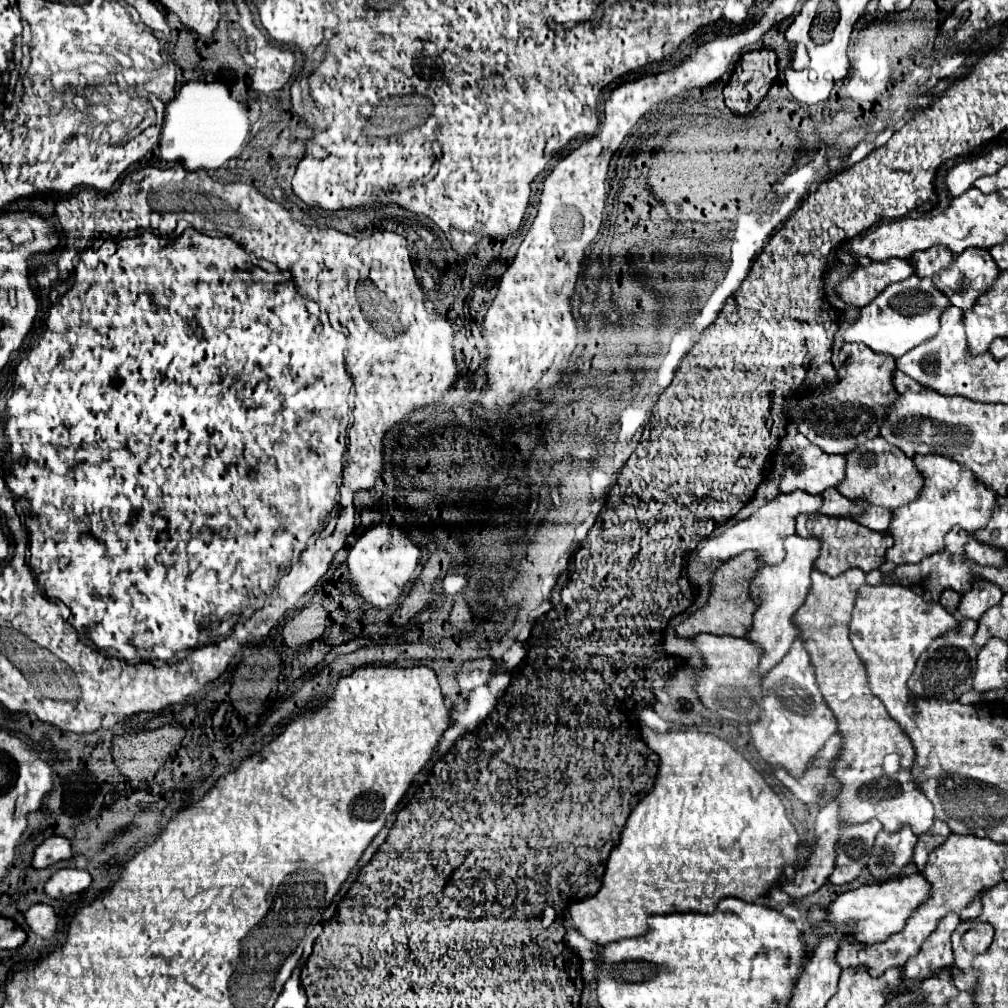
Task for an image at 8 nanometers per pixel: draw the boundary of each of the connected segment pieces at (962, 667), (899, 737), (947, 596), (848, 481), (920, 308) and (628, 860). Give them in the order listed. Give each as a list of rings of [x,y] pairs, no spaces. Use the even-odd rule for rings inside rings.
[[[963,618],[961,620],[961,628],[955,632],[949,632],[947,636],[936,638],[926,652],[922,652],[922,656],[916,662],[916,668],[908,680],[908,686],[914,694],[918,696],[930,696],[930,698],[940,698],[940,700],[958,700],[960,694],[966,692],[966,688],[970,688],[972,678],[974,678],[974,668],[976,668],[976,654],[978,648],[972,642],[972,636],[977,630],[977,622]],[[951,634],[960,634],[960,636],[948,636]]]
[[[858,568],[846,570],[840,576],[828,576],[818,570],[812,572],[812,590],[794,614],[794,626],[804,640],[810,662],[816,670],[818,688],[838,722],[842,746],[838,760],[830,766],[840,790],[834,800],[840,804],[840,824],[862,824],[872,818],[880,820],[884,830],[896,832],[902,824],[910,824],[914,834],[922,834],[934,822],[934,808],[922,792],[916,790],[910,768],[914,748],[902,728],[890,720],[884,704],[872,696],[866,684],[866,668],[852,648],[846,622],[854,608],[854,596],[866,582],[866,574]]]
[[[946,590],[946,592],[940,596],[940,604],[942,604],[950,614],[958,610],[960,600],[962,600],[962,596],[960,596],[958,592],[954,592],[954,590]]]
[[[882,438],[862,442],[848,452],[844,474],[844,480],[836,486],[842,496],[850,500],[866,500],[874,506],[884,506],[890,510],[914,500],[914,496],[918,496],[918,484],[922,482],[918,480],[918,472],[914,472],[914,462]]]
[[[912,276],[904,282],[888,286],[878,298],[864,306],[856,322],[850,324],[842,338],[844,342],[862,342],[876,354],[900,358],[910,348],[922,344],[924,340],[934,336],[934,332],[938,332],[938,316],[948,306],[950,302],[946,300],[946,296],[942,296],[942,292],[938,292],[934,284],[930,284],[930,280],[920,280]]]
[[[642,728],[640,734],[660,758],[656,782],[626,820],[620,842],[606,862],[602,888],[584,900],[570,900],[564,910],[574,928],[594,944],[642,936],[648,928],[646,920],[652,914],[708,914],[716,908],[718,900],[728,896],[756,902],[782,876],[784,862],[798,860],[800,840],[780,798],[726,740],[698,730],[670,730],[660,734]]]

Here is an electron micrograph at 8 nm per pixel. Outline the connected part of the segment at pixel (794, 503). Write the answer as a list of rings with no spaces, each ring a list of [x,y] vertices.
[[[794,490],[790,494],[780,494],[772,502],[764,504],[758,512],[748,516],[746,520],[742,520],[734,526],[722,528],[718,536],[712,534],[712,536],[700,540],[698,548],[694,550],[694,558],[698,562],[710,562],[710,560],[724,562],[744,550],[752,550],[752,552],[756,552],[760,564],[768,564],[768,566],[778,564],[782,560],[782,556],[786,554],[784,552],[784,538],[795,534],[796,518],[800,514],[816,514],[820,510],[822,502],[824,502],[822,496],[810,496],[808,492],[802,492],[802,490]]]

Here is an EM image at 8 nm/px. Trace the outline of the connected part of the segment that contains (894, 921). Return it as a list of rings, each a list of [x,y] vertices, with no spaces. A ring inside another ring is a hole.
[[[920,872],[898,876],[892,880],[884,880],[884,882],[866,884],[856,890],[838,894],[836,900],[828,908],[828,920],[842,932],[852,928],[854,936],[866,944],[884,942],[888,936],[904,928],[906,920],[910,918],[910,912],[914,912],[914,908],[918,908],[918,904],[926,900],[928,892],[930,892],[930,884],[928,880],[922,878]]]

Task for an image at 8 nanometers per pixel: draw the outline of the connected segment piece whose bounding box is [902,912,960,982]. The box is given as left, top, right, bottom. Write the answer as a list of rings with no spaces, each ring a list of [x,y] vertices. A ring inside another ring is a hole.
[[[950,912],[948,916],[944,916],[938,922],[936,930],[924,940],[920,952],[902,966],[904,982],[926,980],[932,974],[936,974],[938,970],[950,968],[950,964],[954,960],[950,936],[958,924],[960,924],[960,916],[954,912]]]

